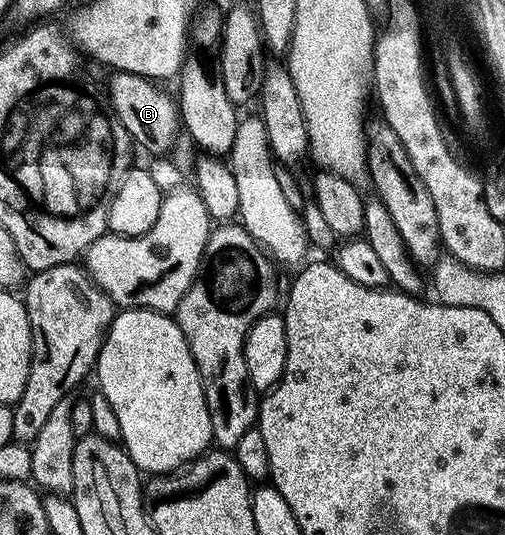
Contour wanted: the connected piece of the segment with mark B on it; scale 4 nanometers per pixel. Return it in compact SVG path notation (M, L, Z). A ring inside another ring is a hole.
M115 70L109 74L106 97L109 108L117 120L128 131L133 142L146 147L151 145L155 154L162 155L180 133L179 102L169 97L162 89L157 89L155 82L135 73Z

